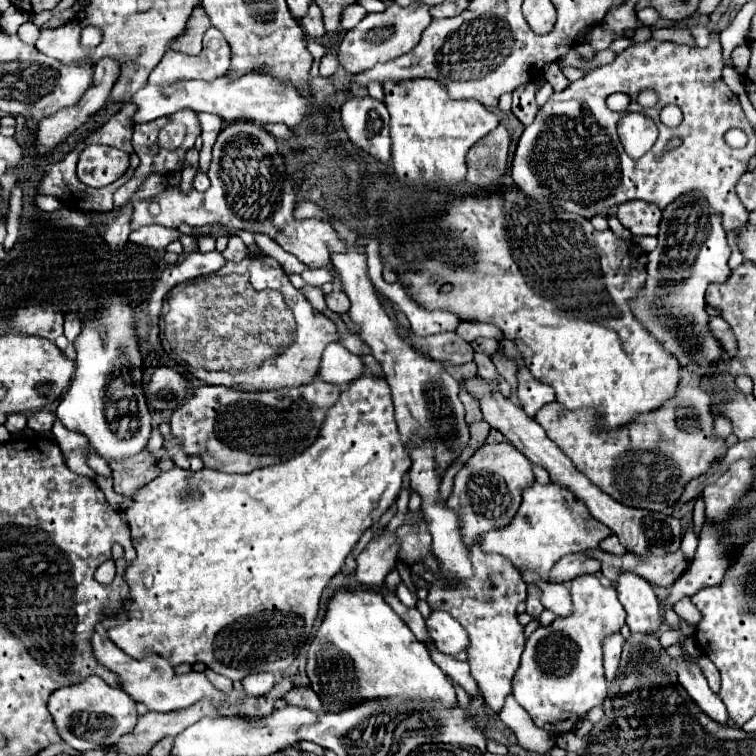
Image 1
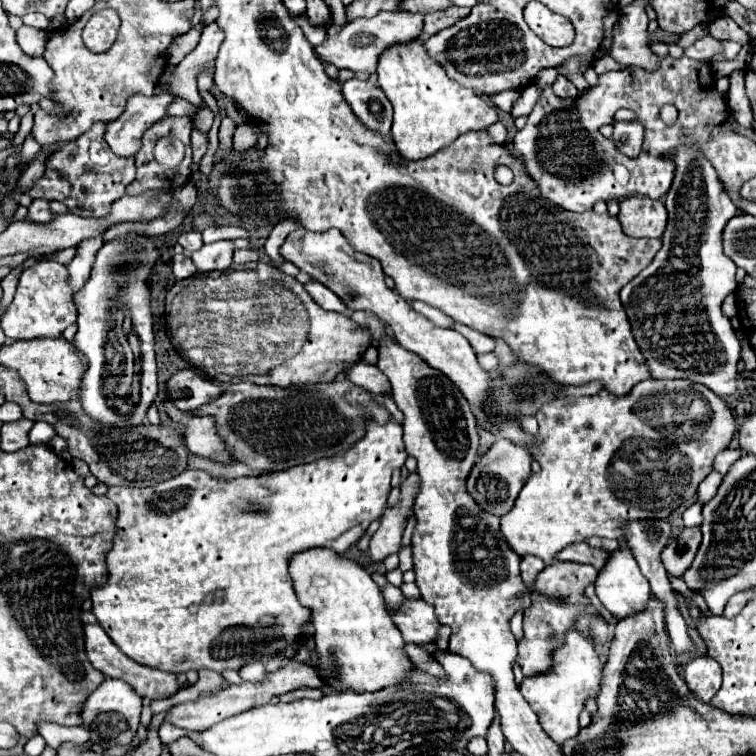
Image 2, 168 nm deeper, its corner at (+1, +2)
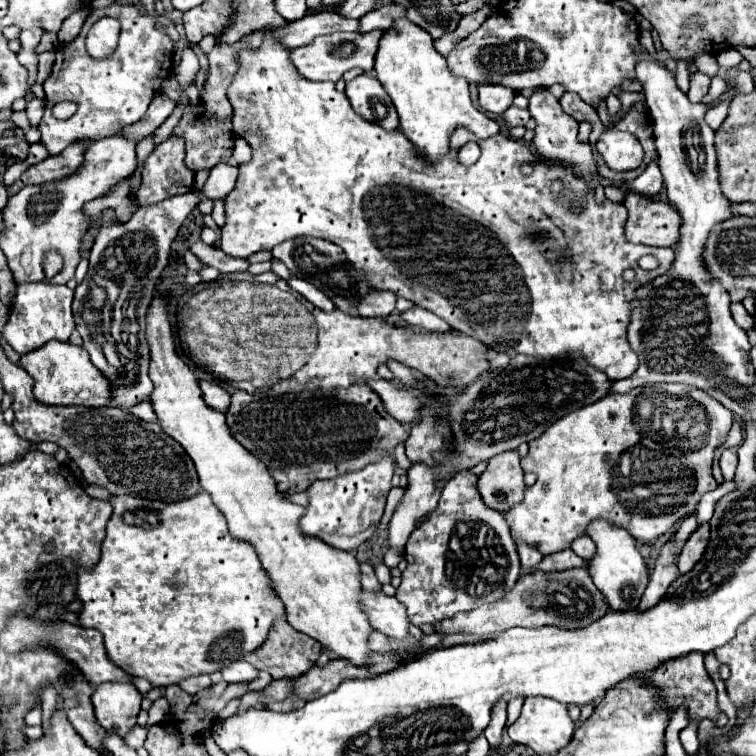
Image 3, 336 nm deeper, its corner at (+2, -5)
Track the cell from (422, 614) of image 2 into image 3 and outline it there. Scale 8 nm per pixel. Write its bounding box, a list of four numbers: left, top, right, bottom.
[360,592,410,642]

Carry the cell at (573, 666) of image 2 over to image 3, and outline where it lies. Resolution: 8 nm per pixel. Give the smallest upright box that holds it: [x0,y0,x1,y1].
[508,698,574,754]

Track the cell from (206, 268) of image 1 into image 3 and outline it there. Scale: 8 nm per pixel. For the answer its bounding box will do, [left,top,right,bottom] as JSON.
[220,30,674,380]

